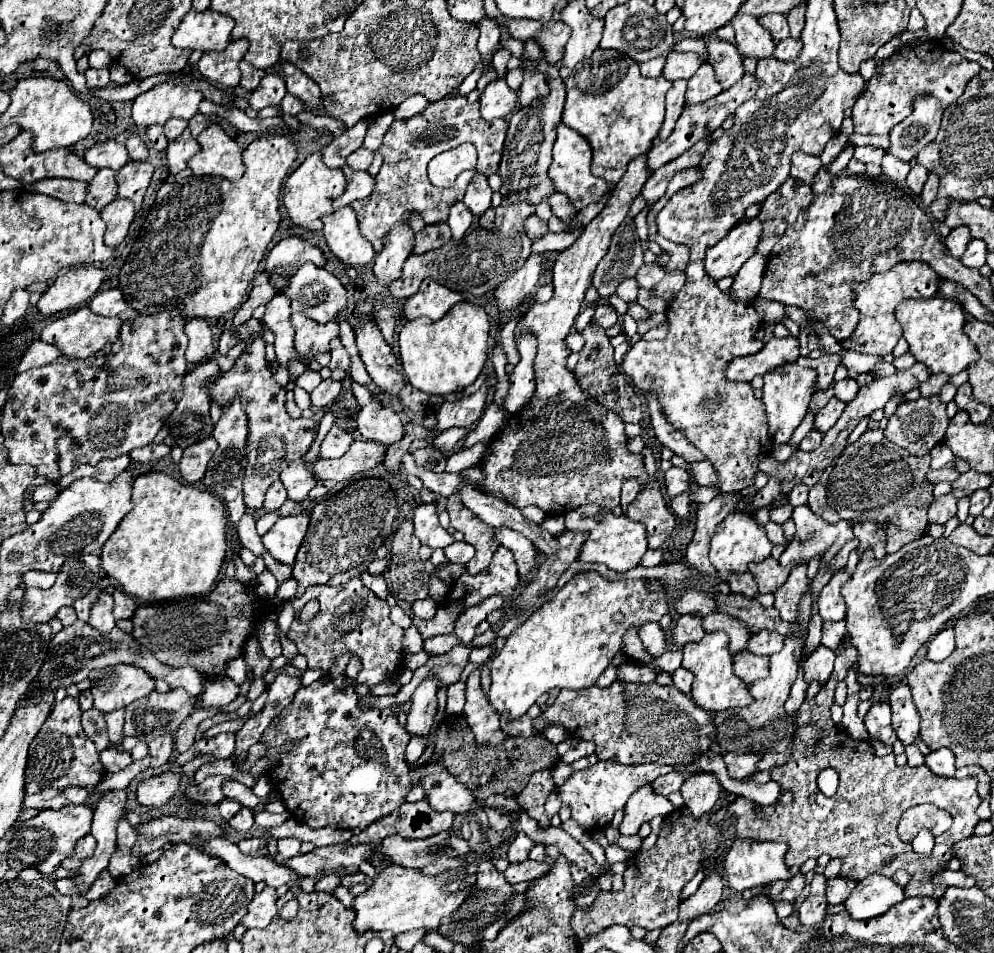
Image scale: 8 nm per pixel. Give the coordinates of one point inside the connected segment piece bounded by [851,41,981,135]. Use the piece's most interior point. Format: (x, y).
(923, 67)

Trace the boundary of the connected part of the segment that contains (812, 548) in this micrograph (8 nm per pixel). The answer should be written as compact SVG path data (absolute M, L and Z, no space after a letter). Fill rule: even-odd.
M799 505L793 511L793 521L795 527L805 531L795 533L795 541L787 545L779 559L781 567L809 563L813 557L823 555L837 539L837 529L831 523L821 521L817 515L813 515L807 505Z

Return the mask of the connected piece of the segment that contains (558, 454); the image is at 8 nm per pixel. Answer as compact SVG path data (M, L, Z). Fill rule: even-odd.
M647 153L635 157L629 163L627 173L615 185L605 209L585 225L581 237L571 247L559 253L553 267L555 295L551 301L535 303L515 329L529 329L539 339L539 351L535 357L537 389L529 405L515 413L503 431L491 439L483 457L483 489L503 493L515 507L535 505L545 513L565 515L581 505L597 503L611 511L619 505L621 483L625 479L637 477L639 483L645 481L641 457L631 455L625 447L625 423L603 407L587 405L585 393L577 387L577 379L573 379L573 373L565 369L569 349L563 339L575 325L585 291L591 287L593 271L605 257L613 231L623 223L631 203L649 177Z

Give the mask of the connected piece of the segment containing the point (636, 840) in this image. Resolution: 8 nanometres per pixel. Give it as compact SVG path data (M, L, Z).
M621 835L621 837L619 837L619 841L617 841L617 845L619 845L621 849L625 849L625 851L635 853L637 849L641 849L641 837L639 837L639 835L631 835L631 837Z

